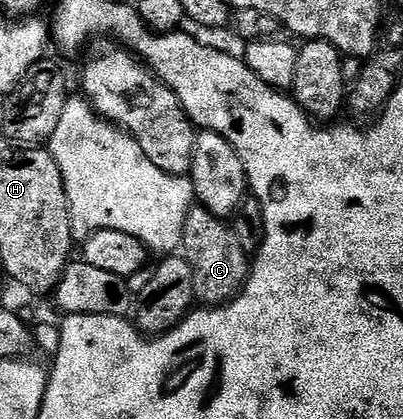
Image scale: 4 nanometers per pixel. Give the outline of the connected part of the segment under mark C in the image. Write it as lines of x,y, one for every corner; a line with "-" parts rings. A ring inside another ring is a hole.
201,204
195,205
186,217
180,250
186,263
194,269
194,296
199,303
213,308
241,294
247,278
250,277
252,262
248,251
240,248
240,240
234,235
233,225
229,221
217,218

